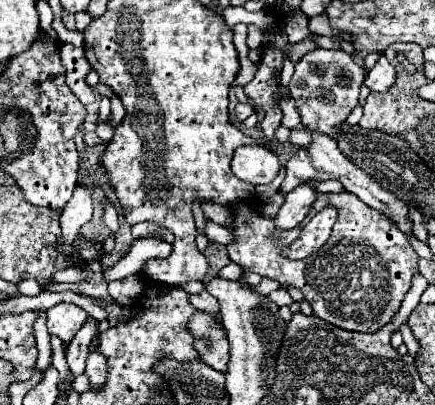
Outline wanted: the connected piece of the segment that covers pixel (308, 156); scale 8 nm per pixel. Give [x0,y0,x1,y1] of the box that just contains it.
[279,133,413,237]

